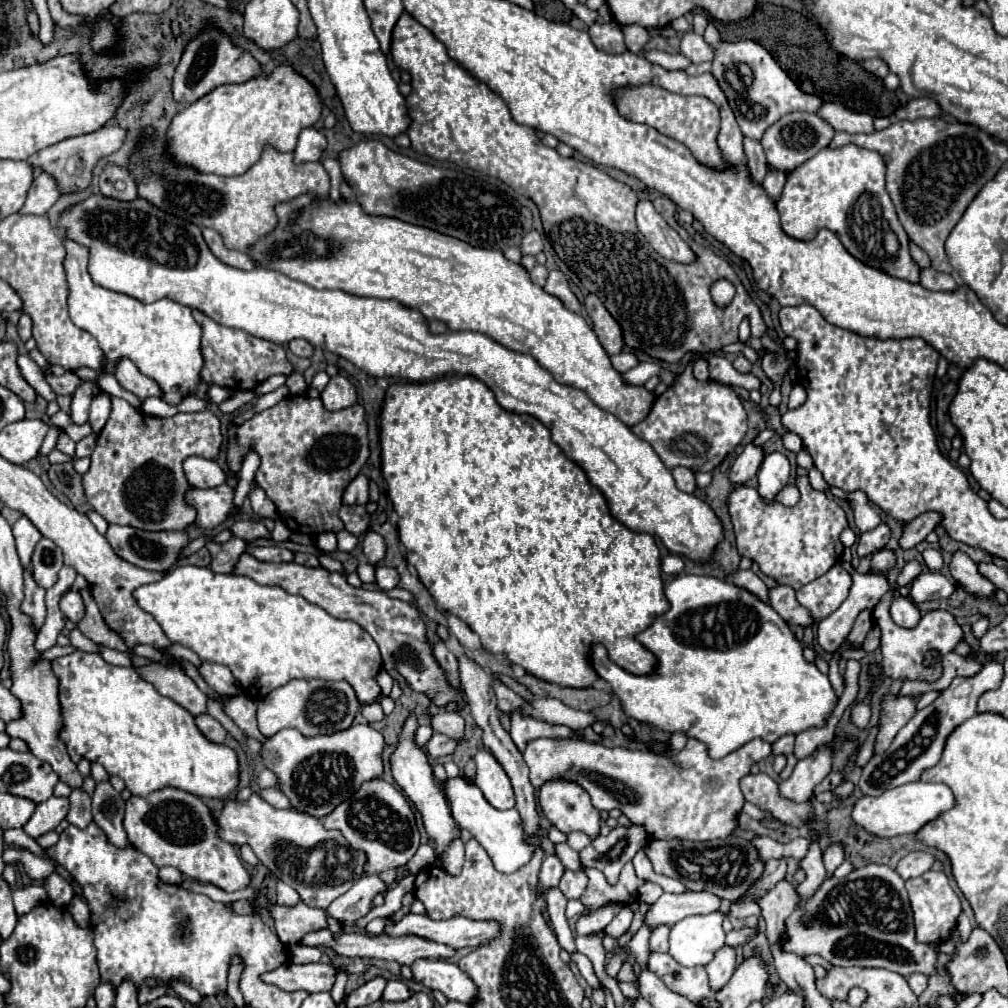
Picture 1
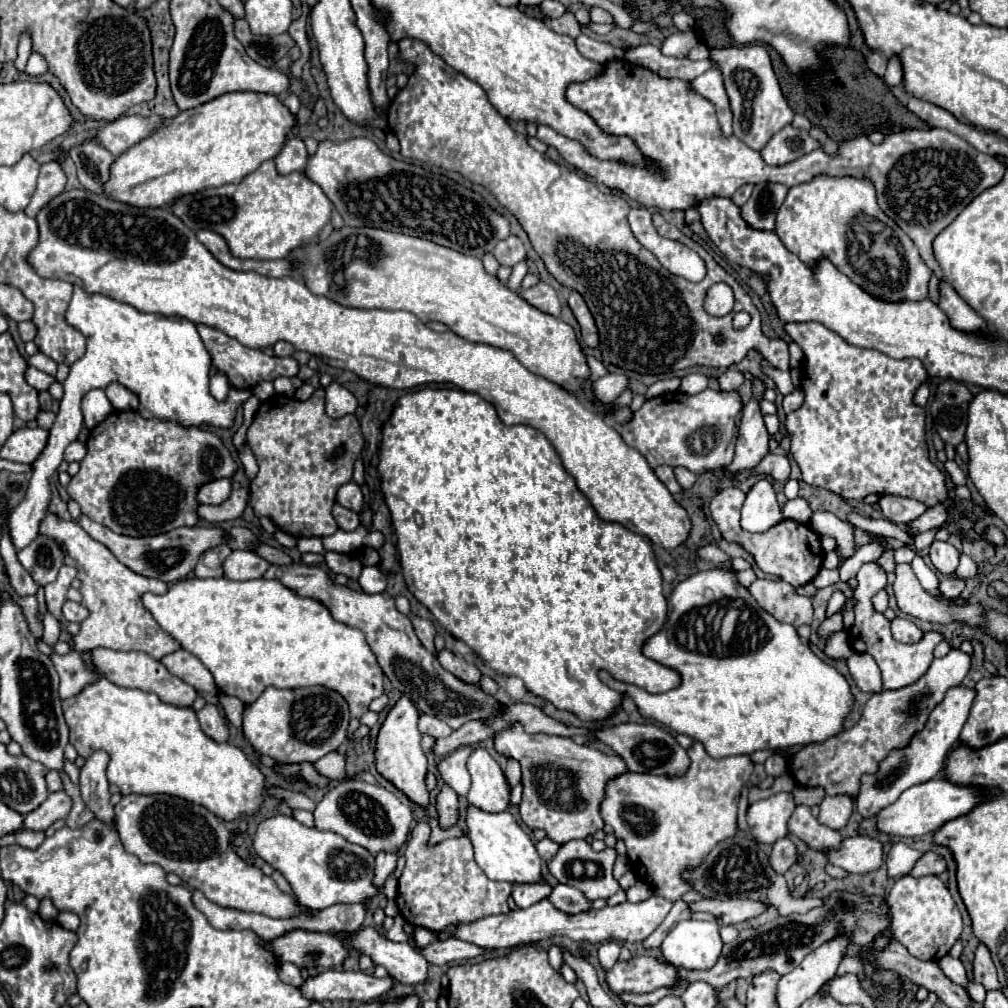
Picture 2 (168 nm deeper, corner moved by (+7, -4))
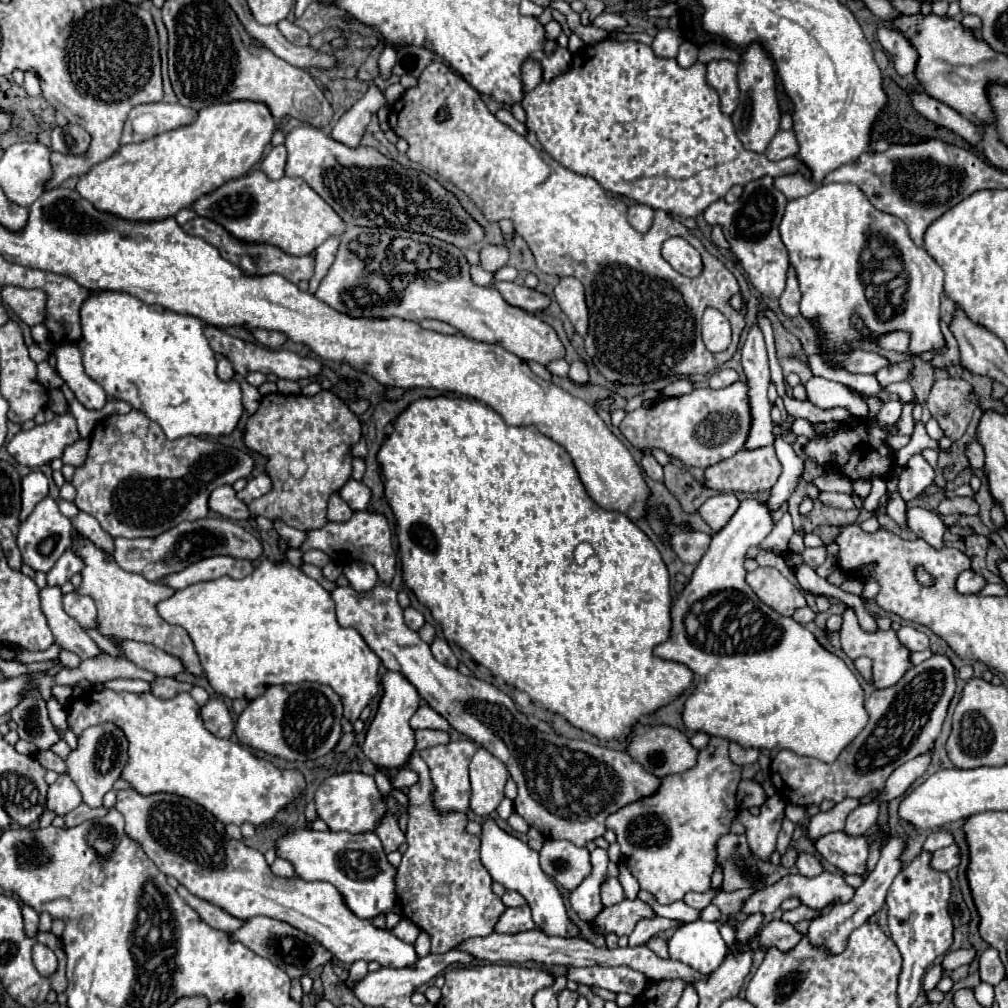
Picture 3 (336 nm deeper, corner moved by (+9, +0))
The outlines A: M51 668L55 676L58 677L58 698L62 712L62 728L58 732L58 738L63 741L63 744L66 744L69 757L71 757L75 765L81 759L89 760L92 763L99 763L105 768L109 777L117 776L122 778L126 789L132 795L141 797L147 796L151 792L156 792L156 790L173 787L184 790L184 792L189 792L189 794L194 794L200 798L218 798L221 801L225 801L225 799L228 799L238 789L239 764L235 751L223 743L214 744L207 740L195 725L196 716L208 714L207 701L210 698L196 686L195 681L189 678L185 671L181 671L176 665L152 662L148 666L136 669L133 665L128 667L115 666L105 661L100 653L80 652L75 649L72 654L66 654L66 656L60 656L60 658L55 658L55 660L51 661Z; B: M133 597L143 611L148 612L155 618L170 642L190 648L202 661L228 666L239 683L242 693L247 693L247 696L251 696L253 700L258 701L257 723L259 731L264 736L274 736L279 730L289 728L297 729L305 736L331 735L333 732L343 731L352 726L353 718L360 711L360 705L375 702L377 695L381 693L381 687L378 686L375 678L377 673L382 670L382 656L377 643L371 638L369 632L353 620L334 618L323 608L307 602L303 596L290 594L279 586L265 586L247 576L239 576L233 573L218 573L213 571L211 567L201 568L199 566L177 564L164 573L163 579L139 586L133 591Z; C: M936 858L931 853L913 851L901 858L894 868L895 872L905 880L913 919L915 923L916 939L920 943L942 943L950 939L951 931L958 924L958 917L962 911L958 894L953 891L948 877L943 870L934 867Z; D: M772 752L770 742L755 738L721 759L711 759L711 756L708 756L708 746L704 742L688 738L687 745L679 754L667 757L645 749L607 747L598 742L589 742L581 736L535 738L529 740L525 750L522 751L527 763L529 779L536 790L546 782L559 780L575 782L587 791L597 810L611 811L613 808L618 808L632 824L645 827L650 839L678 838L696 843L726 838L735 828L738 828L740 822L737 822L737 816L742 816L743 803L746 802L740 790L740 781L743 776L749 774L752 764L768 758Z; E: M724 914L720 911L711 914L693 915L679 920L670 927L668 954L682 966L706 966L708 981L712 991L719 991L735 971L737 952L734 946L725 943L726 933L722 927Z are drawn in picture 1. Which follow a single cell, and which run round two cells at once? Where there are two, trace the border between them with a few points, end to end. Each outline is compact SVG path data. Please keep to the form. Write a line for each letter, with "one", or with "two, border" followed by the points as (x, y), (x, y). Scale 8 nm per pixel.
A: two, border (136, 668), (136, 671), (161, 694), (170, 697), (182, 705), (194, 717)
B: two, border (258, 701), (290, 679), (305, 677), (344, 679), (360, 704)
C: two, border (933, 867), (919, 875), (905, 881)
D: one
E: two, border (726, 943), (714, 954), (706, 965)

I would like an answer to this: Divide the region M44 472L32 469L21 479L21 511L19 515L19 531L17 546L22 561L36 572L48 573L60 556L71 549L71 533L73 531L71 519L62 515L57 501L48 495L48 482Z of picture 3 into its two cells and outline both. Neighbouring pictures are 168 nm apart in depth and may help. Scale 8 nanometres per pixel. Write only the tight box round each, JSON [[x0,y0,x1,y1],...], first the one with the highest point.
[[19,469,48,523],[17,496,73,573]]

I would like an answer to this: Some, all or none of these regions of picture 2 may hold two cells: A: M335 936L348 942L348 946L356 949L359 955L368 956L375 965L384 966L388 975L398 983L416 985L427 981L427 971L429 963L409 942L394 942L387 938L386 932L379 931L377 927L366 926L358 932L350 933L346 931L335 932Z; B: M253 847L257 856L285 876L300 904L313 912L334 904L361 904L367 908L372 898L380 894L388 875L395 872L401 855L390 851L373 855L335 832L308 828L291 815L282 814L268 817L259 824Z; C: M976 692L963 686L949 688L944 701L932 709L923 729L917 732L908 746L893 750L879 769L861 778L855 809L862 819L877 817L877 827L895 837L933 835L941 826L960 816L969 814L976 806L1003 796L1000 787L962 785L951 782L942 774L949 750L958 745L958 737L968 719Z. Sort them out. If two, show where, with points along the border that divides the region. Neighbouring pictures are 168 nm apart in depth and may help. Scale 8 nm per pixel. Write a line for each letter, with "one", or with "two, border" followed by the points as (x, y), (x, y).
A: one
B: two, border (375, 855), (372, 882), (379, 887)
C: two, border (940, 775), (908, 787), (894, 801), (884, 807), (877, 816)

